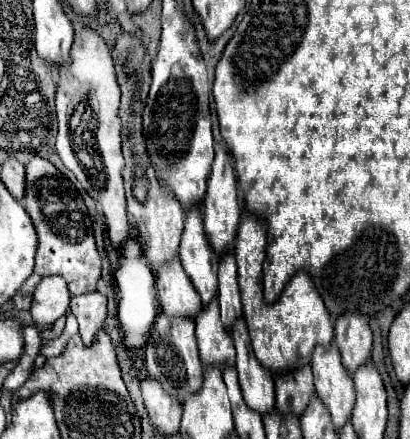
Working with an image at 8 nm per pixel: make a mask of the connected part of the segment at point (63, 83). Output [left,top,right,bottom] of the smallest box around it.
[57,29,129,251]

